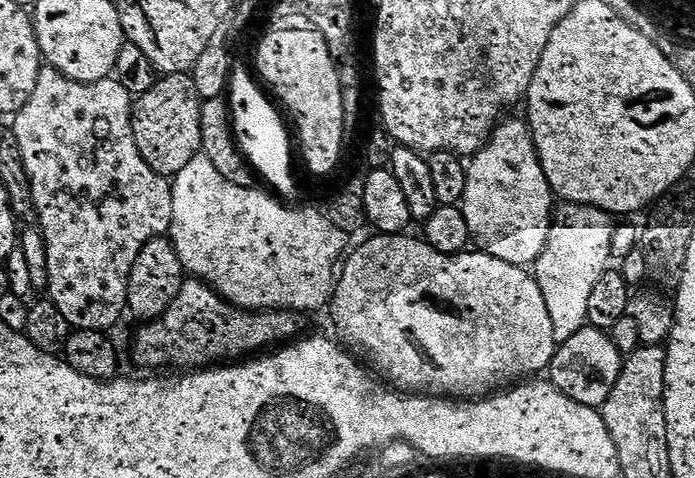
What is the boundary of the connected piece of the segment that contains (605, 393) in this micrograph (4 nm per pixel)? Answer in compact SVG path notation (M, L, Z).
M580 326L569 335L569 340L557 347L552 362L546 369L546 376L552 385L567 398L592 409L599 409L610 396L611 388L618 379L622 355L616 344L600 326Z

